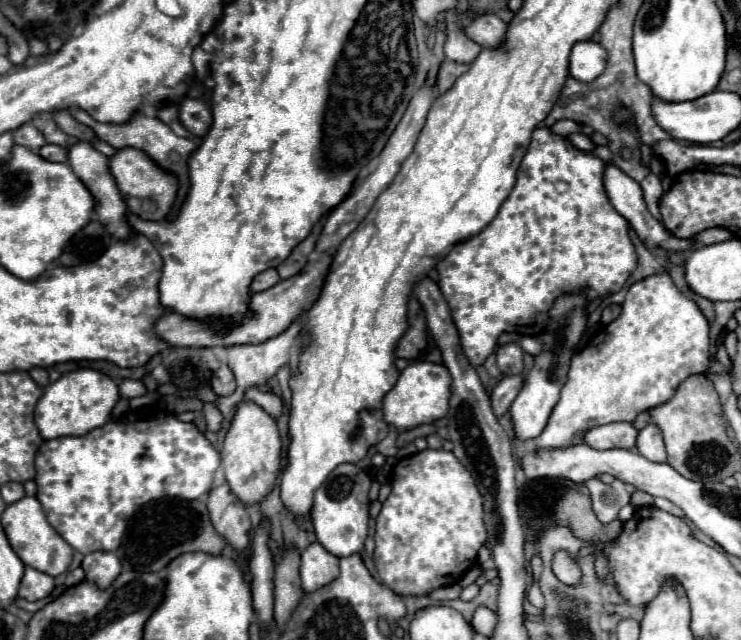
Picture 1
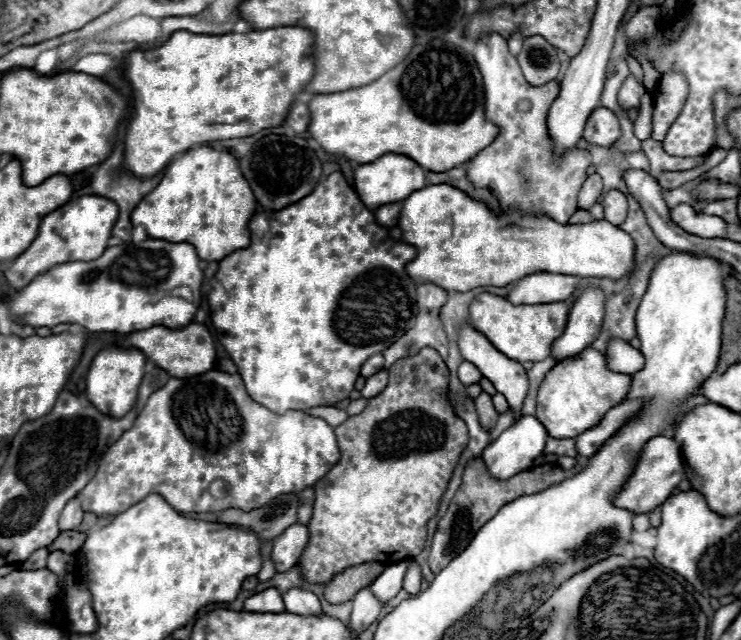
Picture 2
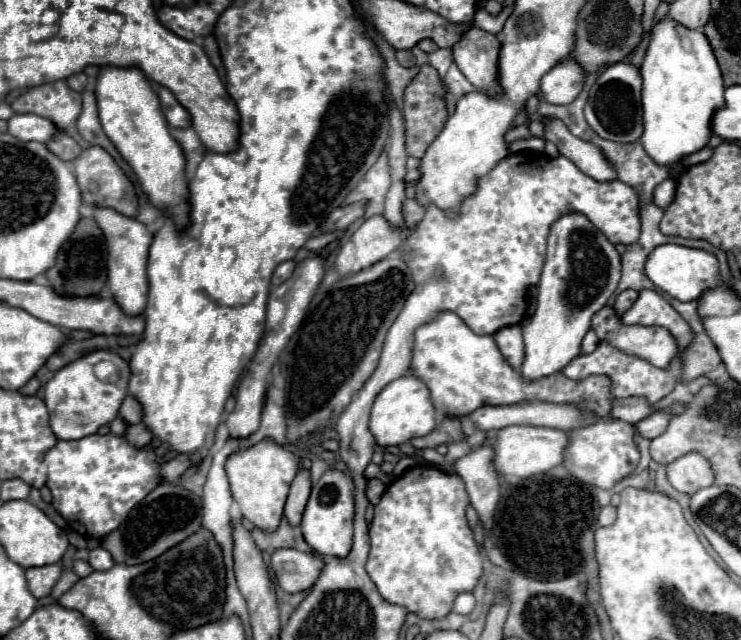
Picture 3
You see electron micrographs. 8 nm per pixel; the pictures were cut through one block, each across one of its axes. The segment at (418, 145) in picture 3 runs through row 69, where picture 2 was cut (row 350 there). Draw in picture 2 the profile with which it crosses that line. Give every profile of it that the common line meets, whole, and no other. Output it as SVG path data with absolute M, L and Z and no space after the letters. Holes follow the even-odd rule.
M422 348L416 356L402 358L390 366L388 374L388 386L370 398L360 414L350 416L334 430L340 460L314 484L316 502L308 524L310 542L298 562L308 582L326 584L348 566L364 562L382 562L388 566L420 554L426 548L426 524L438 512L452 472L468 444L464 420L452 412L442 396L448 390L450 374L436 350Z

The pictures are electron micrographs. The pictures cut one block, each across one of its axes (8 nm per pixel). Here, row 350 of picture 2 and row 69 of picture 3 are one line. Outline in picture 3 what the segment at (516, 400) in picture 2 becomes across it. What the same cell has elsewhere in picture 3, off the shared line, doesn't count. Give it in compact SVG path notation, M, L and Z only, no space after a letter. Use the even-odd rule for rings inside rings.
M472 26L454 46L454 62L460 72L478 88L490 94L502 94L498 82L498 56L500 40L476 26Z

